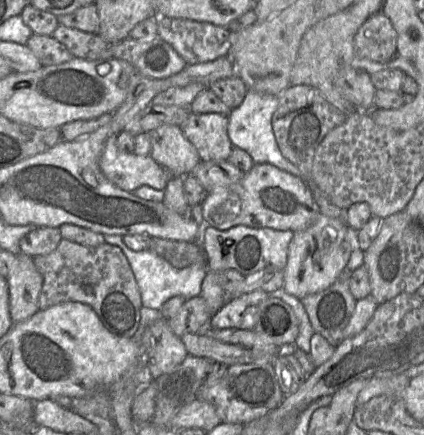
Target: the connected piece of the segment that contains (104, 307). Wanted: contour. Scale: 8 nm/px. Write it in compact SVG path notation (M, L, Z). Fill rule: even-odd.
M62 239L54 251L36 256L33 261L43 277L39 310L63 302L80 302L95 311L110 333L124 338L135 335L142 307L140 290L130 264L119 247L107 243L88 247Z

